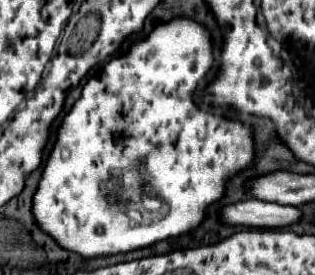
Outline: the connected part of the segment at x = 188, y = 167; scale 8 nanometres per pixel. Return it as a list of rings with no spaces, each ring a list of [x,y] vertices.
[[[174,17],[166,23],[156,25],[144,39],[134,41],[134,45],[130,45],[128,51],[122,57],[116,57],[116,59],[112,59],[110,63],[104,65],[100,77],[92,77],[82,87],[80,99],[72,105],[72,109],[64,115],[62,123],[56,129],[56,143],[54,143],[54,147],[52,147],[48,159],[46,159],[46,167],[42,171],[38,189],[32,197],[32,213],[34,213],[40,229],[44,229],[44,233],[48,233],[62,249],[78,253],[80,257],[86,257],[86,259],[98,259],[98,257],[128,253],[132,249],[144,249],[144,247],[156,245],[158,241],[180,237],[180,235],[196,229],[206,219],[208,207],[224,197],[226,185],[228,185],[230,179],[234,179],[238,173],[242,173],[246,169],[252,169],[256,165],[254,129],[244,121],[230,119],[230,117],[218,115],[214,111],[202,109],[192,101],[192,95],[198,87],[198,81],[204,79],[204,75],[212,67],[212,59],[214,57],[212,57],[212,35],[210,35],[210,31],[202,23],[192,21],[188,17]]]

